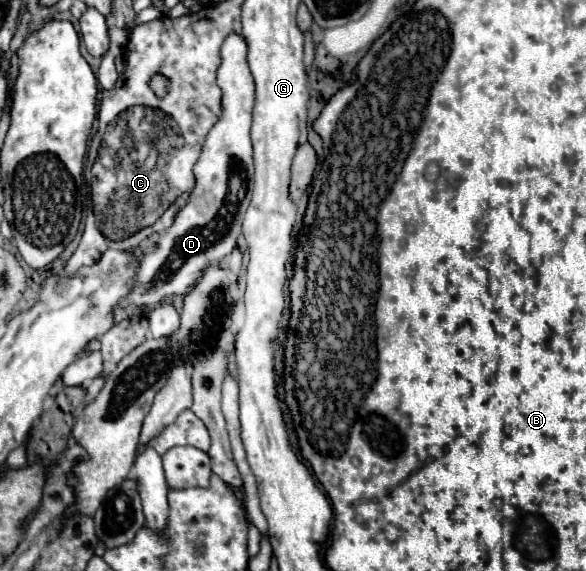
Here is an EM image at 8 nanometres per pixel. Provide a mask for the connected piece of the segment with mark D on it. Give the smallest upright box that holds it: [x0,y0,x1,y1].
[128,33,256,311]

